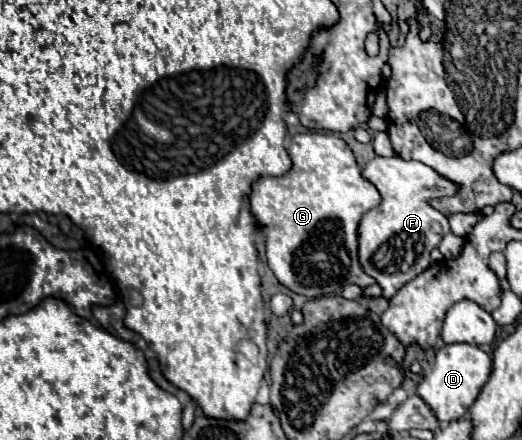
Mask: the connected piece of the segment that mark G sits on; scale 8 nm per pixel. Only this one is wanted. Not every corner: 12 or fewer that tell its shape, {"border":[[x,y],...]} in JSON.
{"border":[[292,137],[252,213],[280,285],[316,299],[376,283],[358,223],[380,203],[352,149]]}

